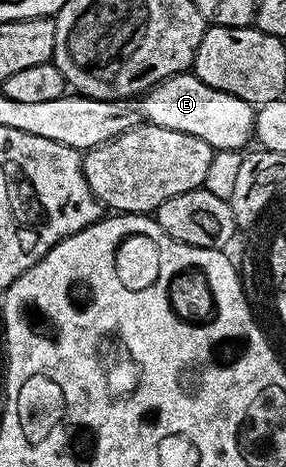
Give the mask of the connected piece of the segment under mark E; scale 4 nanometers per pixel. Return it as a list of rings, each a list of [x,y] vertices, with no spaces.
[[[193,72],[177,73],[175,77],[169,77],[161,81],[159,85],[153,85],[147,93],[143,93],[137,102],[136,108],[143,122],[156,127],[168,127],[172,131],[184,131],[184,135],[196,135],[196,139],[204,139],[215,149],[245,150],[246,144],[254,137],[255,106],[250,105],[244,99],[240,99],[231,93],[220,91],[216,87],[208,87]]]

